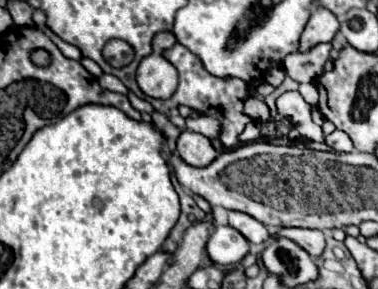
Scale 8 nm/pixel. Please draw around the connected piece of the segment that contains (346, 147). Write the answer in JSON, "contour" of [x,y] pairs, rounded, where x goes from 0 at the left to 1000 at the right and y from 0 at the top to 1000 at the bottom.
{"contour":[[[886,450],[881,464],[870,464],[860,478],[860,498],[876,505],[881,519],[892,519],[892,526],[934,526],[939,519],[923,471],[913,457],[902,457],[902,450]]]}

